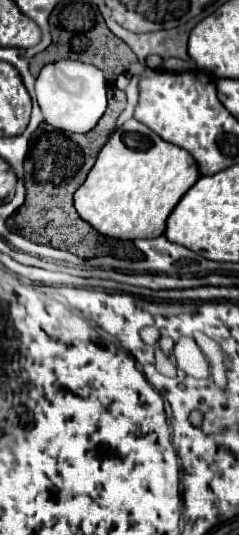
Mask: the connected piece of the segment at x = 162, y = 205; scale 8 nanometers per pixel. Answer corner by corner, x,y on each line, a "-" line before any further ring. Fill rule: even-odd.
128,120
110,136
84,184
74,192
74,208
84,222
104,236
156,238
164,234
166,218
198,178
198,166
186,150
164,142
142,122

